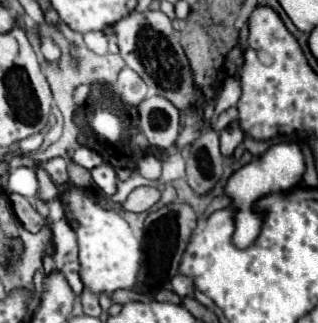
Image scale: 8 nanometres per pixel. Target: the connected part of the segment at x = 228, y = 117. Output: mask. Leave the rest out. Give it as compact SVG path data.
M235 107L227 109L225 113L221 113L221 115L219 115L217 125L215 125L215 131L217 131L217 133L221 133L221 131L223 131L227 125L231 125L235 119L237 119L237 109L235 109Z

